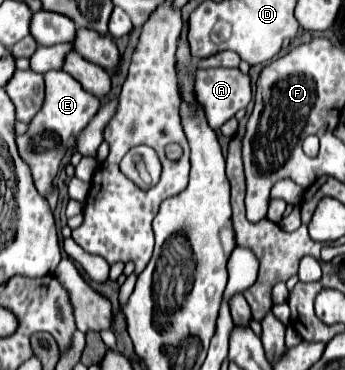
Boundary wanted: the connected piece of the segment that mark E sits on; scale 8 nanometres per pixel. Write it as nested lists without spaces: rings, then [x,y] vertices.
[[[50,70],[44,74],[44,80],[46,80],[46,102],[44,102],[42,110],[34,116],[34,120],[28,124],[28,134],[18,136],[20,156],[28,162],[30,170],[32,170],[34,186],[42,196],[46,196],[50,192],[52,180],[58,172],[62,156],[70,148],[74,148],[78,134],[86,128],[86,124],[90,124],[90,120],[94,118],[94,114],[100,108],[100,100],[96,96],[92,96],[90,92],[86,92],[78,84],[78,80],[74,80],[64,70]]]

